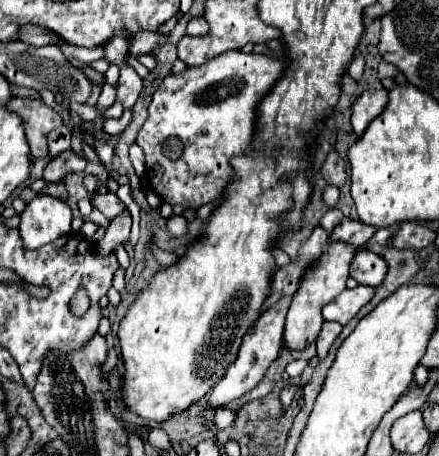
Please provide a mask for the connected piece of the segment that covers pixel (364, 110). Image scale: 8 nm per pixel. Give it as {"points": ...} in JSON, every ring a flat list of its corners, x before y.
{"points":[[366,90,362,92,356,102,352,104,352,116,350,116,350,126,356,132,356,136,362,136,368,124,386,108,388,102,388,92,382,90]]}

